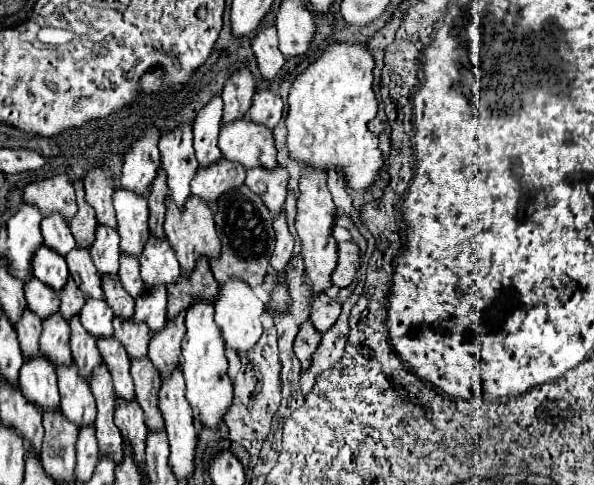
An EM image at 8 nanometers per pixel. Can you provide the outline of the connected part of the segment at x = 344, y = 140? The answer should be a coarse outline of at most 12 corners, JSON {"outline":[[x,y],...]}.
{"outline":[[332,42],[294,78],[290,156],[370,190],[374,56]]}

